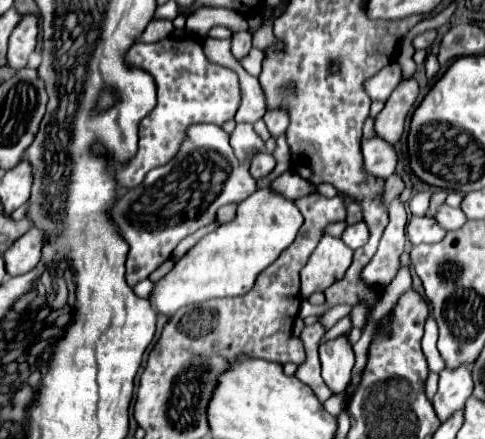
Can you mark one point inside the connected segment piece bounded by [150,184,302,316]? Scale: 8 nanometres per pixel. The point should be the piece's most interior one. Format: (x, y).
(225, 263)

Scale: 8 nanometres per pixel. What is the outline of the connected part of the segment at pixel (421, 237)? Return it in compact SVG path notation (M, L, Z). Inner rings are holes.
M412 216L406 226L406 236L412 246L418 246L422 242L434 244L446 236L446 230L432 216Z

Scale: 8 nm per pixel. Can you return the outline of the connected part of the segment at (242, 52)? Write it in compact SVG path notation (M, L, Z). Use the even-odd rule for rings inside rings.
M236 32L232 36L232 54L236 60L242 60L252 48L252 36L248 32Z

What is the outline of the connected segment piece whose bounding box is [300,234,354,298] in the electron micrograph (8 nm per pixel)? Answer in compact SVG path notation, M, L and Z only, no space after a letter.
M328 234L322 236L308 264L300 272L302 298L308 298L312 292L322 292L336 280L344 278L352 264L352 254L352 248L348 248L340 238Z

